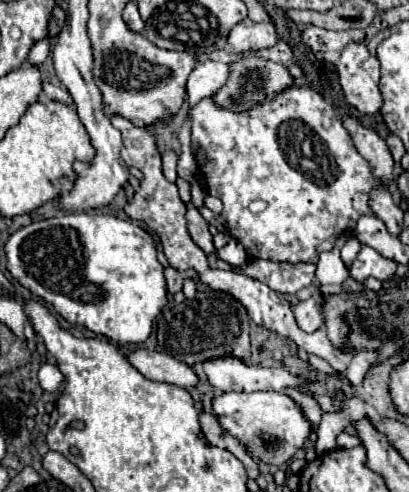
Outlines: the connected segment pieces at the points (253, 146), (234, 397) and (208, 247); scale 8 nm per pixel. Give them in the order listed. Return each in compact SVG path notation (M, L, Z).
M289 86L281 92L277 92L275 96L265 98L243 112L233 112L233 110L221 108L221 106L217 106L217 102L213 98L203 98L201 102L197 102L195 106L189 108L189 120L191 120L191 154L199 156L199 152L203 152L207 156L207 160L199 164L199 178L205 184L207 194L217 196L223 202L221 216L227 224L227 230L233 238L237 238L245 246L249 258L265 258L265 260L273 260L273 262L293 262L293 264L295 262L313 262L315 264L321 252L331 250L341 236L355 230L359 216L373 214L373 210L369 206L369 198L371 198L371 190L377 188L377 180L373 178L367 162L357 152L349 130L343 126L343 116L331 104L327 104L323 100L323 96L319 92L315 92L313 88Z
M223 392L213 398L211 408L225 434L235 436L253 458L265 464L283 466L305 444L311 428L299 406L283 392Z
M187 204L187 228L189 234L193 238L193 242L207 254L207 256L215 256L217 250L213 246L213 236L209 232L209 224L207 220L199 214L199 210L193 204Z

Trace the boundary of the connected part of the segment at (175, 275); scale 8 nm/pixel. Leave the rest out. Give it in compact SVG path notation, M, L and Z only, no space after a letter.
M171 266L164 268L164 276L166 279L168 292L174 294L183 287L184 280L187 278L197 277L193 269L188 269L184 272L179 272Z

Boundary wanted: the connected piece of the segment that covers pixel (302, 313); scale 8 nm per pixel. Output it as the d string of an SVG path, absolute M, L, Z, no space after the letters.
M313 288L313 296L305 302L297 302L293 306L293 314L295 314L295 320L297 320L297 326L303 330L303 332L315 332L321 328L321 312L317 310L321 302L321 296L319 296L319 290Z

